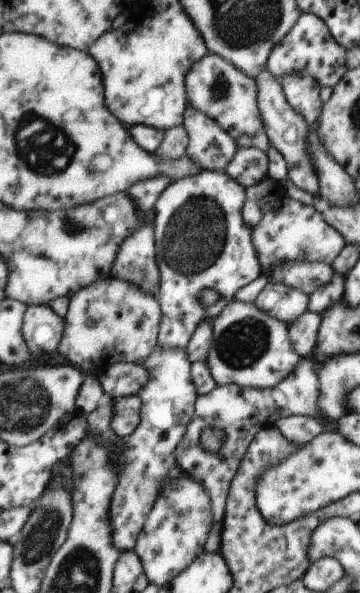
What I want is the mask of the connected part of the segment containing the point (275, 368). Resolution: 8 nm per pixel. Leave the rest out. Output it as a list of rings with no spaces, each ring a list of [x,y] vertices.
[[[233,300],[211,326],[211,346],[205,358],[211,378],[217,388],[241,386],[253,390],[271,390],[279,386],[301,364],[301,356],[295,352],[287,324],[259,310],[255,304],[243,304]]]

